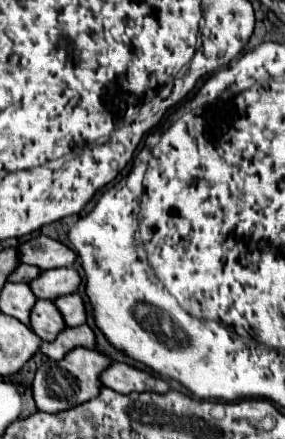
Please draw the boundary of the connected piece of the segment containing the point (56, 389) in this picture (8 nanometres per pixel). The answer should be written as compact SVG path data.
M76 347L70 353L64 355L62 361L46 361L44 365L38 367L34 381L32 381L32 397L36 401L38 411L44 413L60 413L66 409L72 409L84 401L90 401L92 397L98 395L98 375L110 365L110 357L98 353L96 349L84 349Z

